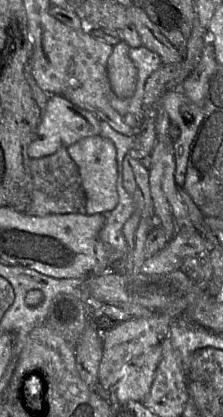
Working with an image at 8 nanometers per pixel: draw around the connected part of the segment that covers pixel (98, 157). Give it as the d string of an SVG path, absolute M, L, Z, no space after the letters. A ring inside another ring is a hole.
M102 135L83 138L67 148L69 156L79 169L86 195L88 215L108 213L118 203L116 148L113 142Z

